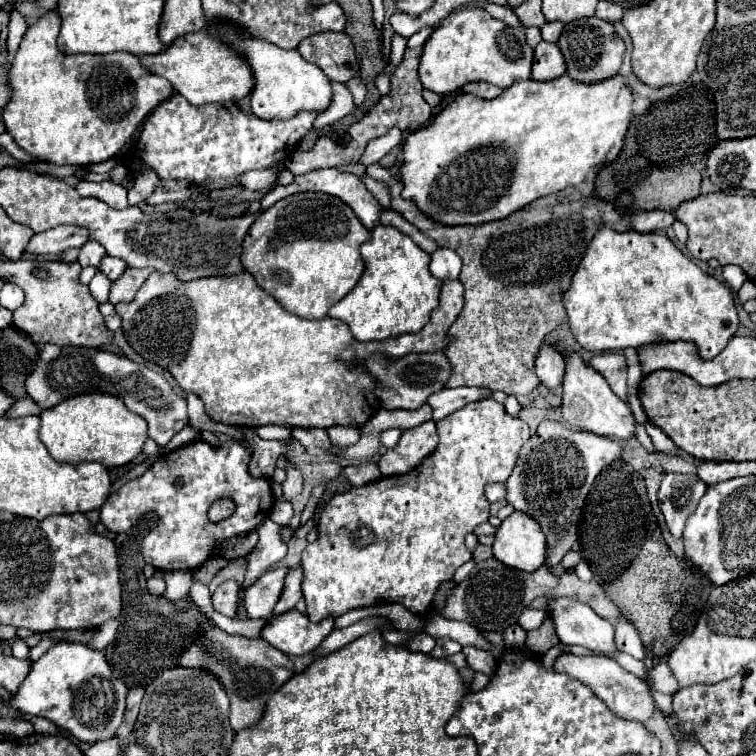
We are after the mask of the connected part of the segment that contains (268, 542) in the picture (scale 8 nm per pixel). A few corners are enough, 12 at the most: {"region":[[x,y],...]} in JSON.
{"region":[[266,520],[248,556],[240,596],[268,568],[286,556],[282,526]]}

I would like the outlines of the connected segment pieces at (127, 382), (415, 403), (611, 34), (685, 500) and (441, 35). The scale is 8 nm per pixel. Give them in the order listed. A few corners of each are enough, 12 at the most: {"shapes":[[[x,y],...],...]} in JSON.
{"shapes":[[[90,348],[40,352],[26,390],[40,408],[84,392],[122,398],[158,446],[188,422],[166,378]],[[444,354],[372,356],[386,410],[418,410],[450,378]],[[596,16],[566,24],[566,74],[598,82],[618,74],[626,50]],[[666,472],[660,510],[674,538],[706,492],[696,474]],[[480,6],[452,12],[422,48],[436,94],[530,78],[524,28]]]}

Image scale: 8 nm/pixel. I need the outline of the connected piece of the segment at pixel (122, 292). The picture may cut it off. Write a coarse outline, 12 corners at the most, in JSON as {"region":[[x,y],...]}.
{"region":[[128,268],[112,284],[110,302],[134,300],[152,268]]}

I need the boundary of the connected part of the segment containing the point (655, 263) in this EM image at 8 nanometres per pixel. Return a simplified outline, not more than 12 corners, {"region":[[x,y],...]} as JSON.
{"region":[[598,228],[562,298],[594,352],[734,336],[732,290],[662,234]]}

